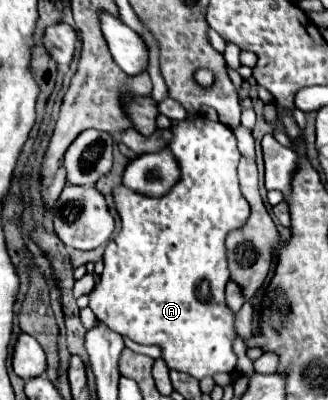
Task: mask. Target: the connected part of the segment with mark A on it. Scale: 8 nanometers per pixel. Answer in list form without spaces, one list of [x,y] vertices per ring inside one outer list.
[[[197,116],[193,122],[181,120],[173,126],[173,140],[169,142],[169,148],[181,166],[181,180],[171,192],[161,198],[147,198],[127,190],[125,186],[113,190],[123,226],[105,248],[101,284],[97,284],[91,292],[89,308],[121,336],[131,338],[137,344],[161,346],[163,360],[171,370],[203,380],[219,372],[231,374],[237,366],[237,354],[233,352],[233,342],[239,336],[235,330],[237,314],[225,302],[225,286],[231,280],[225,238],[231,230],[245,226],[251,210],[239,190],[237,164],[241,154],[231,128],[203,116]]]

